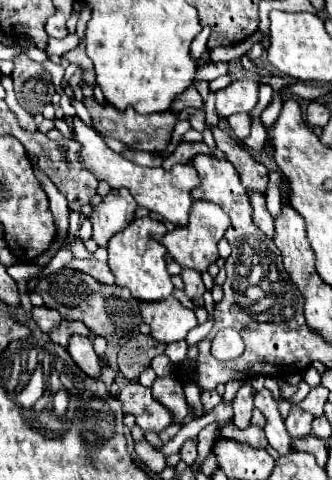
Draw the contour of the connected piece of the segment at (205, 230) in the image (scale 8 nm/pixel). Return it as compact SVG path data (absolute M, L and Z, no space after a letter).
M193 201L189 223L185 227L175 227L175 231L167 231L163 235L163 245L173 255L173 259L181 267L193 267L197 271L207 271L207 267L217 261L217 241L225 235L225 229L229 227L229 219L223 213L223 209L217 203L211 201Z

